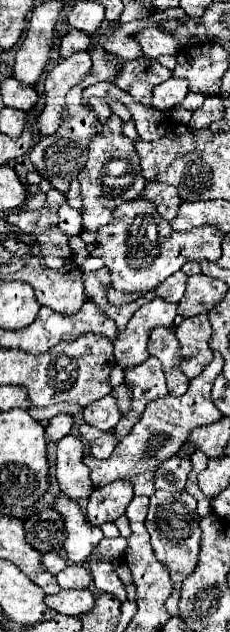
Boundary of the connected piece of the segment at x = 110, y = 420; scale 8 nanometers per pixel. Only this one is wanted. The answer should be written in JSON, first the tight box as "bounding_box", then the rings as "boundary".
{"bounding_box":[84,393,120,431],"boundary":[[[108,393],[102,401],[92,403],[92,407],[84,409],[84,421],[92,427],[98,427],[102,431],[110,431],[120,421],[120,409],[116,405],[116,397]]]}

